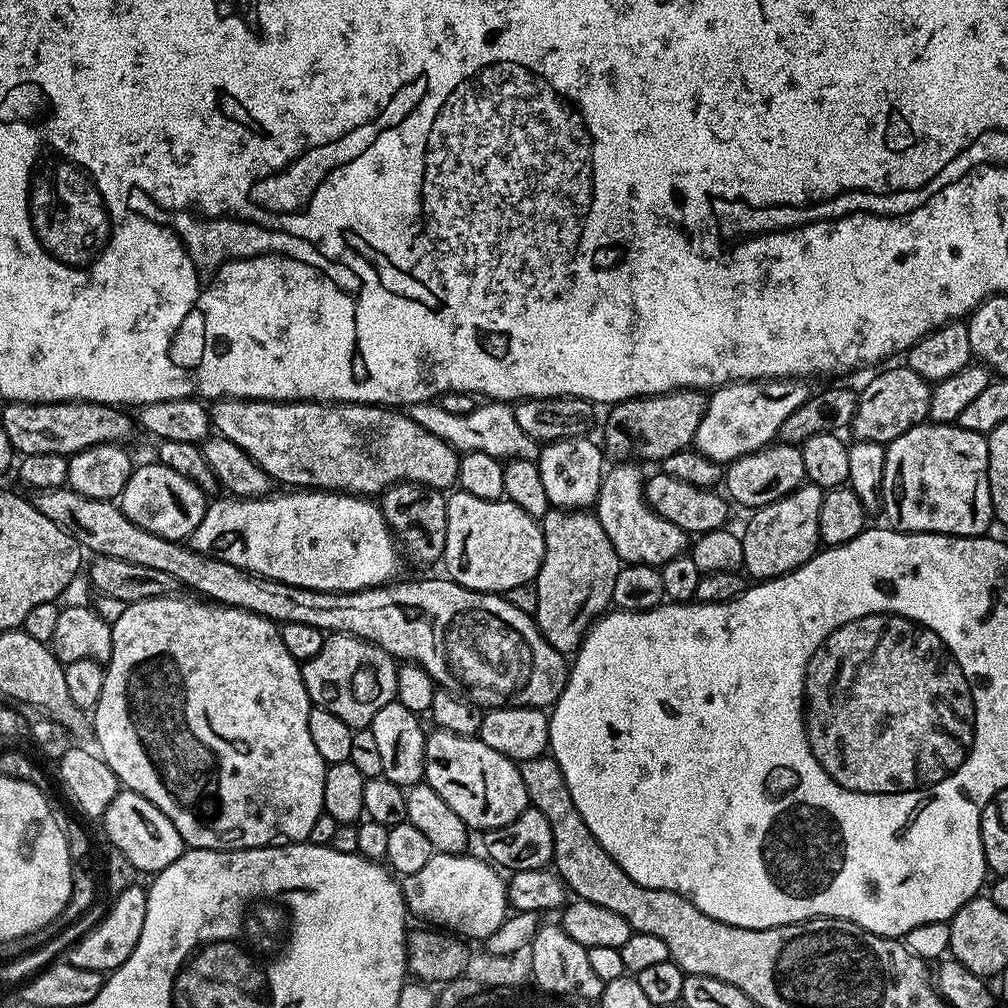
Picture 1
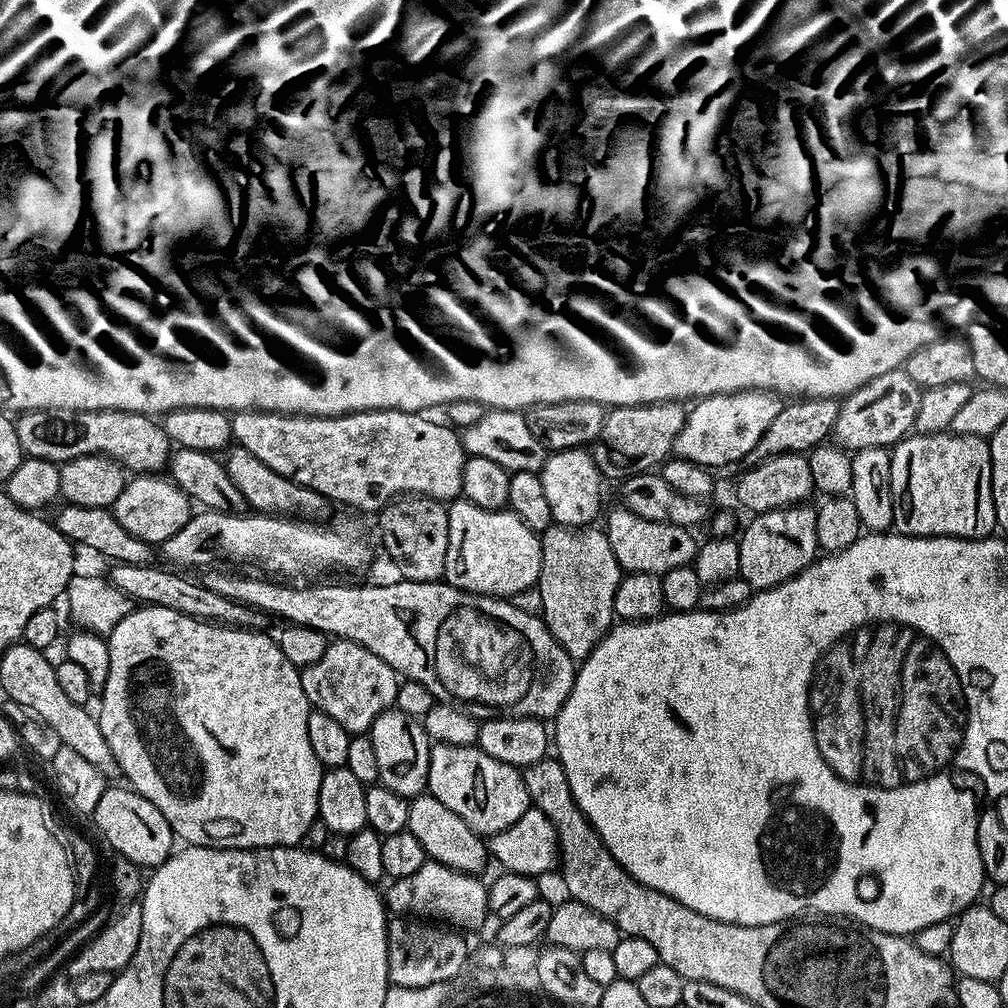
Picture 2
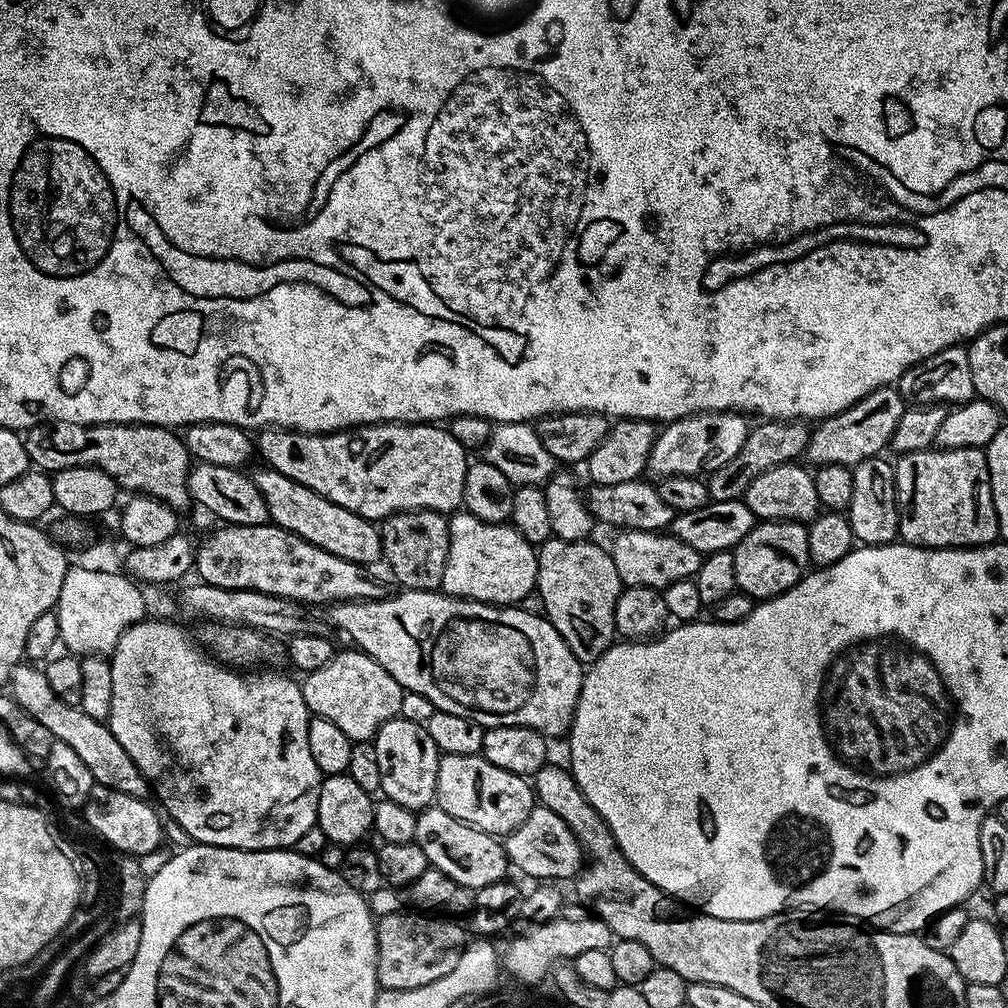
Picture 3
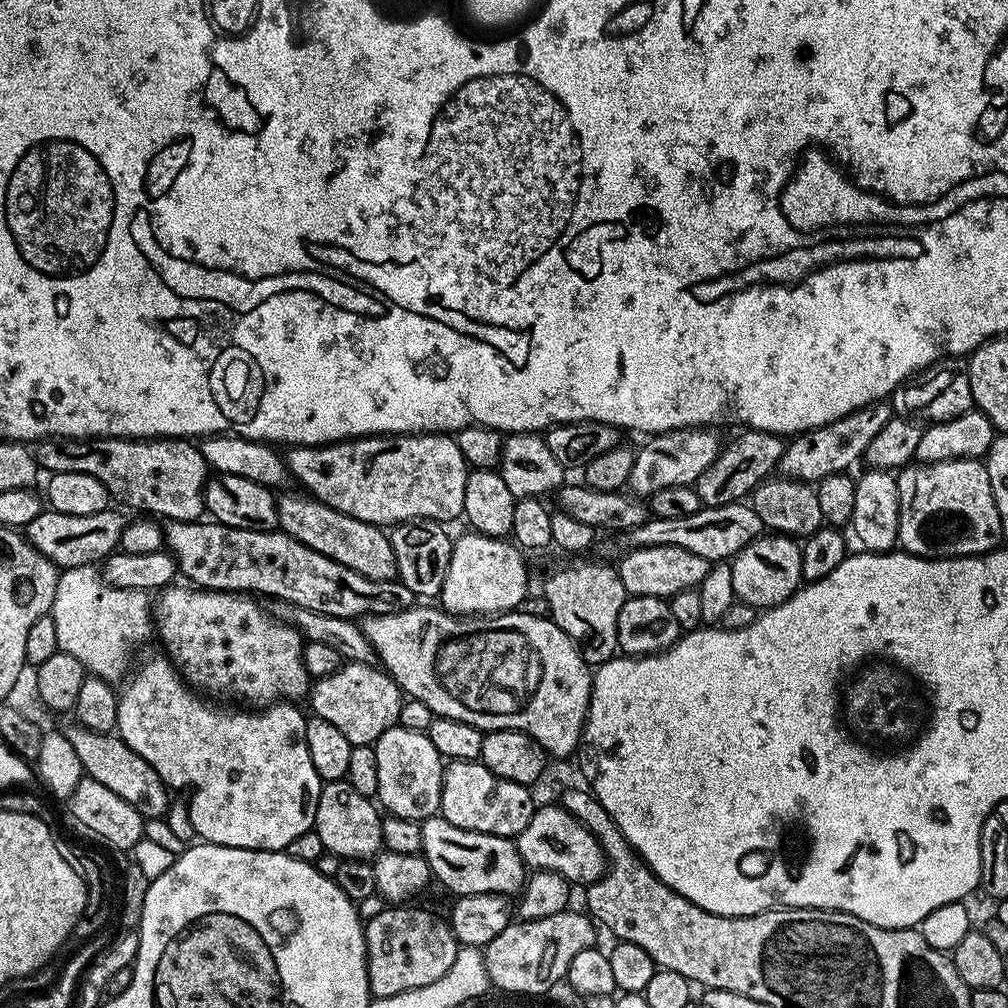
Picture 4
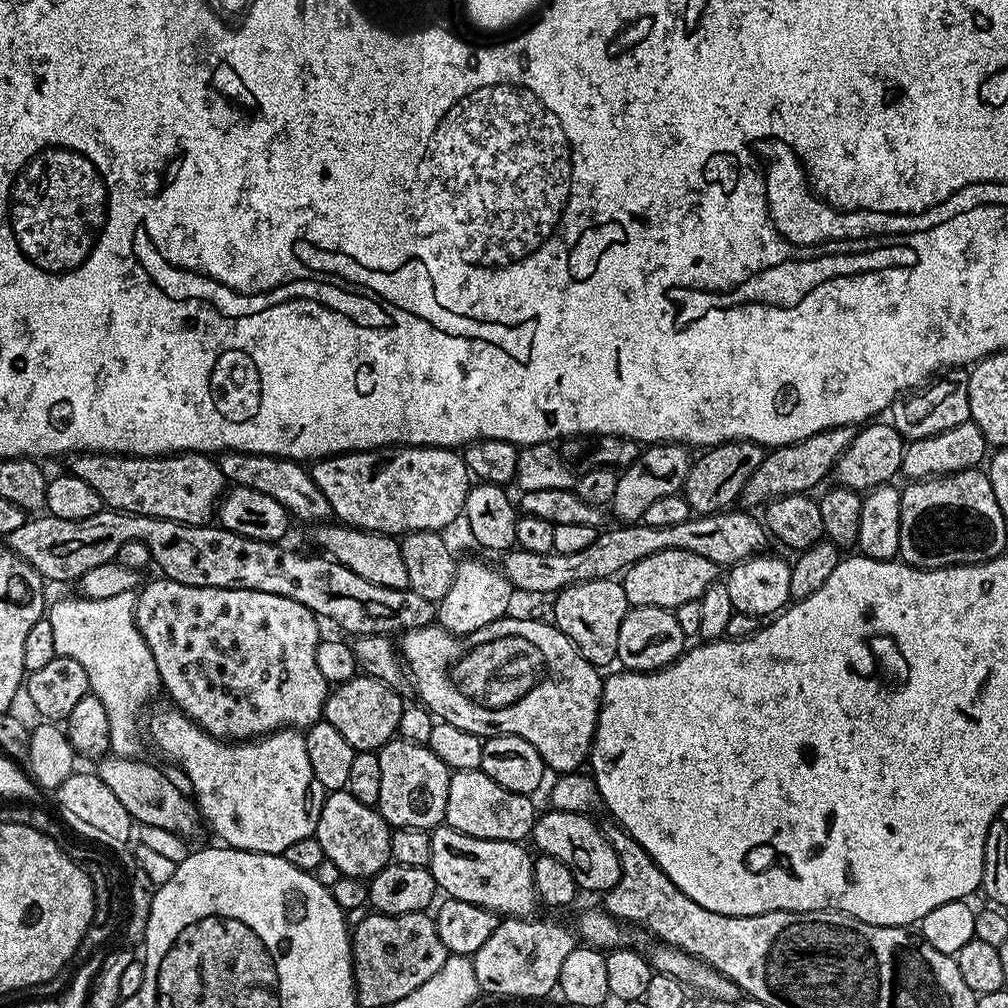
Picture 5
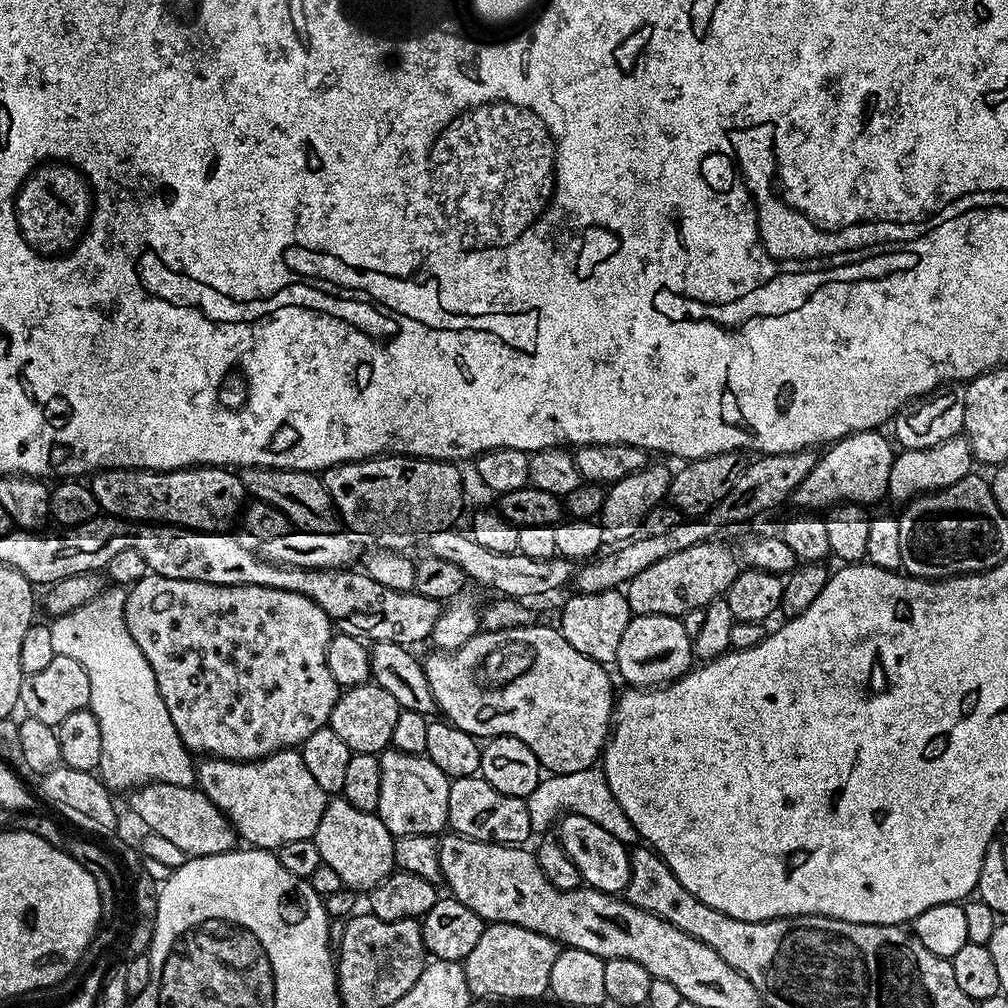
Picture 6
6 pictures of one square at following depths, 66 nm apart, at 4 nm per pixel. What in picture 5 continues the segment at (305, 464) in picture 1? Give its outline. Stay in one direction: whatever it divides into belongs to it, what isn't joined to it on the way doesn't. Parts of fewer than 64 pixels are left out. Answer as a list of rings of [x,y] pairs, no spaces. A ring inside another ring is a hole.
[[[389,446],[374,448],[370,452],[342,452],[339,456],[325,456],[311,465],[310,471],[318,490],[326,494],[326,502],[330,502],[332,516],[347,527],[360,528],[363,532],[383,532],[386,536],[401,537],[405,532],[440,532],[451,526],[455,520],[461,519],[464,503],[470,487],[470,473],[464,465],[463,455],[451,448],[421,448],[419,446]]]

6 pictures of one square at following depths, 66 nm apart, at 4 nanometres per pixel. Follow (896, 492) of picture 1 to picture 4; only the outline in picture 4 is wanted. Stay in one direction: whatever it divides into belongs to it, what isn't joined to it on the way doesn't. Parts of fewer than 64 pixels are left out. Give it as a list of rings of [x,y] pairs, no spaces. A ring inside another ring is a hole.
[[[943,460],[933,464],[921,464],[912,462],[907,467],[899,469],[895,477],[897,482],[898,502],[900,513],[898,514],[898,536],[899,547],[911,554],[911,556],[925,556],[928,560],[951,560],[953,556],[983,556],[985,552],[994,552],[1001,547],[1002,537],[1005,535],[1002,530],[1002,518],[998,518],[998,506],[994,502],[994,490],[990,490],[990,474],[987,463],[979,460]]]

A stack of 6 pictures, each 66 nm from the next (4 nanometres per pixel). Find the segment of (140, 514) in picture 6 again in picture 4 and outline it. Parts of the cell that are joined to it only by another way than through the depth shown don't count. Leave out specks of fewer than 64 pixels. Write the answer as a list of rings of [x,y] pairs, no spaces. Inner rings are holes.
[[[97,436],[86,440],[49,438],[35,445],[36,462],[45,473],[77,472],[102,482],[111,499],[152,518],[199,521],[205,515],[204,485],[210,477],[206,458],[188,438],[129,440]]]

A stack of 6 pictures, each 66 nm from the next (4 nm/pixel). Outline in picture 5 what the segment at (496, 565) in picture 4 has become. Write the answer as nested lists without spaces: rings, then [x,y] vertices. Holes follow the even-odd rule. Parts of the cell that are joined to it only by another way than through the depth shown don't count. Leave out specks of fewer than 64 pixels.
[[[461,559],[456,566],[456,577],[446,590],[446,598],[436,604],[436,620],[439,627],[446,629],[459,638],[468,636],[474,630],[486,626],[491,620],[501,619],[512,600],[514,589],[511,582],[504,577],[503,571],[491,568],[480,560]]]

